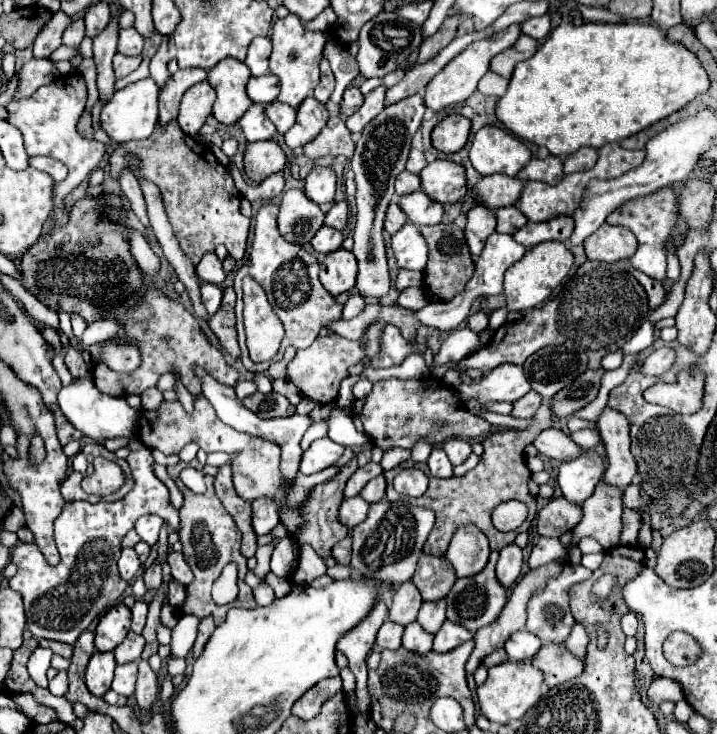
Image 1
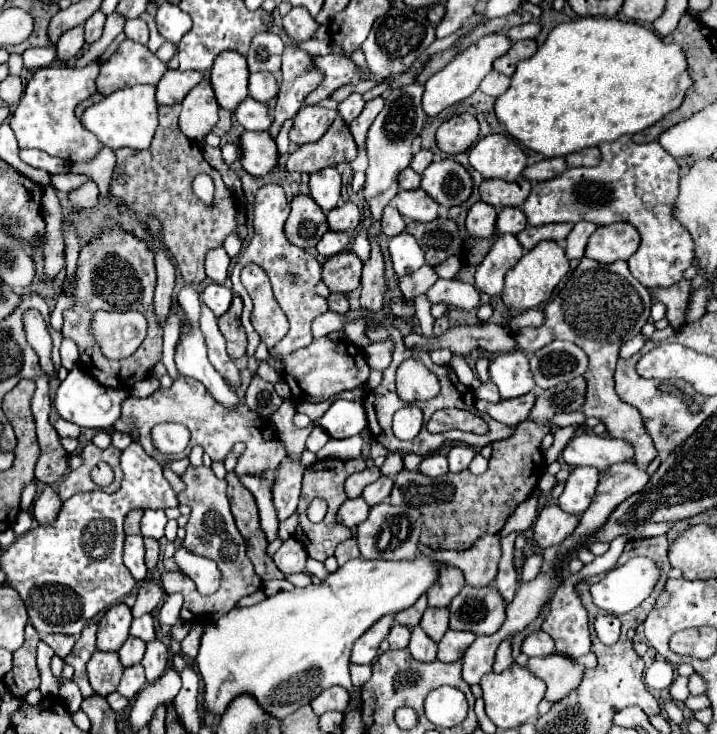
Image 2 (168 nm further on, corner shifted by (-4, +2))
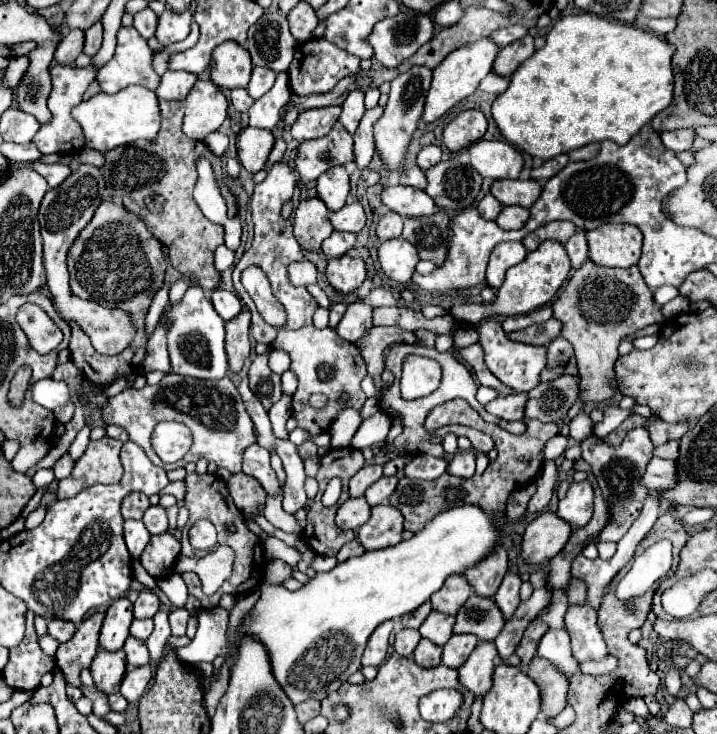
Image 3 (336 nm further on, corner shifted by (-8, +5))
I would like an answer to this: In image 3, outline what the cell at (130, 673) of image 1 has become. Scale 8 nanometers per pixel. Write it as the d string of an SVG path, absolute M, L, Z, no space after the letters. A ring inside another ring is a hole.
M141 666L141 668L127 668L123 680L121 680L121 694L127 702L137 702L151 680L151 670L149 666Z

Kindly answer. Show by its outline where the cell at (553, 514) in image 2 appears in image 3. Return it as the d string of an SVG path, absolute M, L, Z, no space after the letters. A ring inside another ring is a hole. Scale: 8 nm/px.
M543 512L527 524L521 544L521 558L529 566L543 566L557 556L571 536L571 528L557 520L557 514Z

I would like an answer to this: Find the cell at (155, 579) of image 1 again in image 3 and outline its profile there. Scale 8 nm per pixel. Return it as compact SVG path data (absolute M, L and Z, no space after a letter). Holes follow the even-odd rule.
M149 590L141 592L137 602L133 604L135 606L135 618L153 618L159 610L159 604L161 602L159 602L155 592L149 592Z

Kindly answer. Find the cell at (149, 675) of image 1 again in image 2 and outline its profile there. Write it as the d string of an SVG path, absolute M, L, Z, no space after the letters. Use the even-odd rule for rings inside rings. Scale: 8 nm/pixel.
M155 639L153 643L147 643L147 651L141 665L145 667L145 677L149 681L159 679L169 667L169 649L159 639Z

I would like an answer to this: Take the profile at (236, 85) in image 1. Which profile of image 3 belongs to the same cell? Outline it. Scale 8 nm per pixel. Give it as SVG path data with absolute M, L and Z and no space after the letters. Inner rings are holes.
M227 40L213 50L213 60L209 66L211 80L221 88L245 88L251 68L249 52L245 52L245 48L233 40Z

